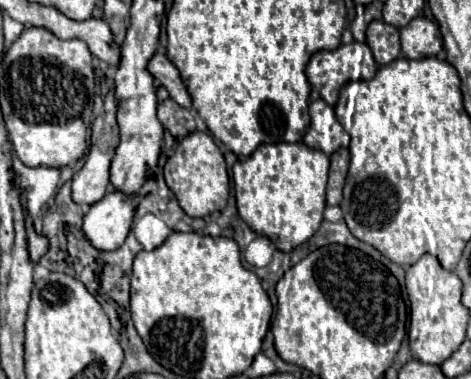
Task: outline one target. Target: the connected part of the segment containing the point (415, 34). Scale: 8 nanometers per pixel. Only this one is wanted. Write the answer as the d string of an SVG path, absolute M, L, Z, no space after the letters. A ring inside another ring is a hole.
M416 16L400 30L400 42L404 56L412 60L436 56L442 50L442 36L438 26L424 16Z

